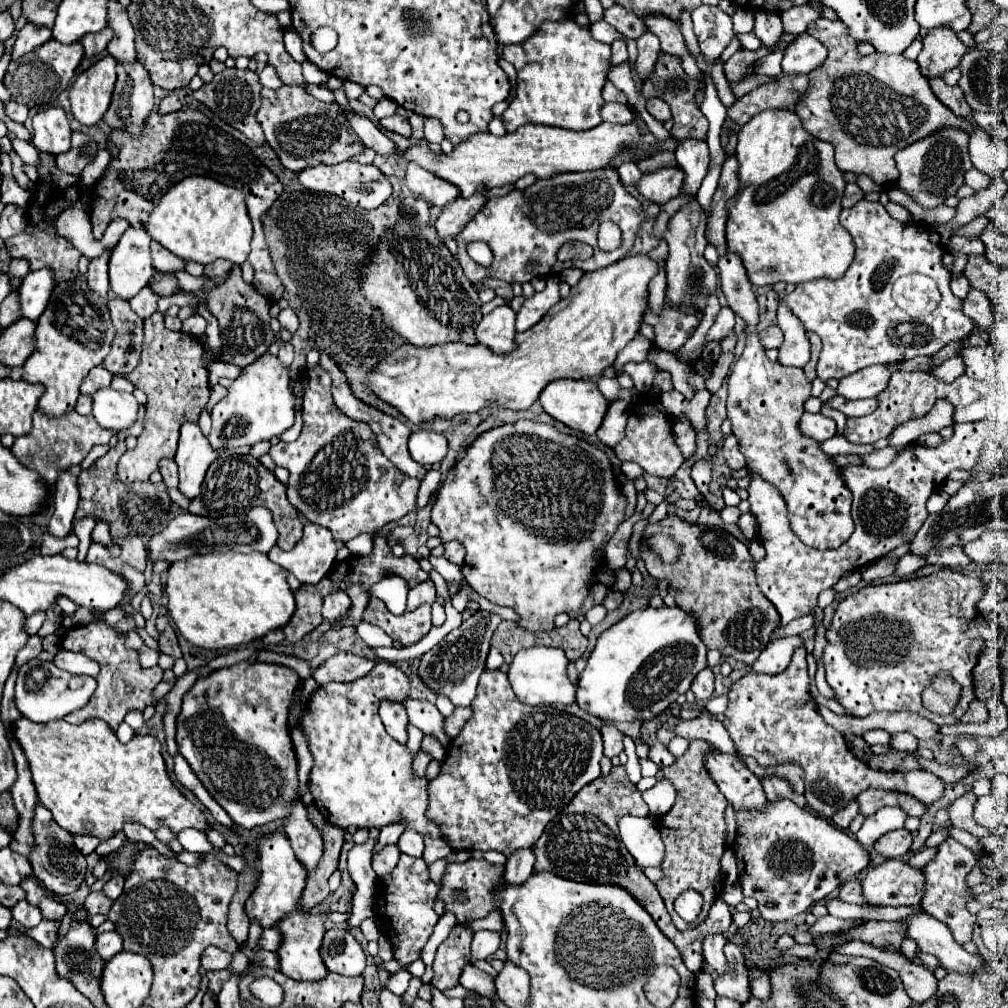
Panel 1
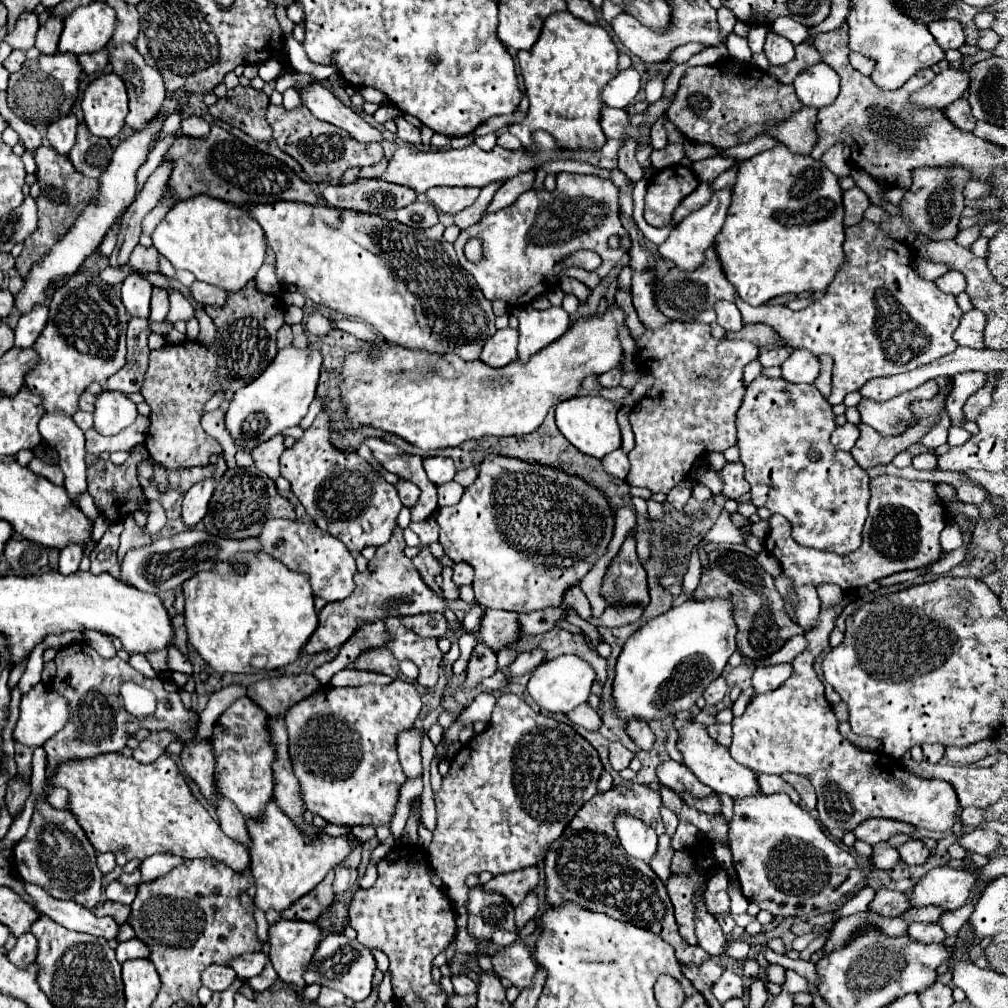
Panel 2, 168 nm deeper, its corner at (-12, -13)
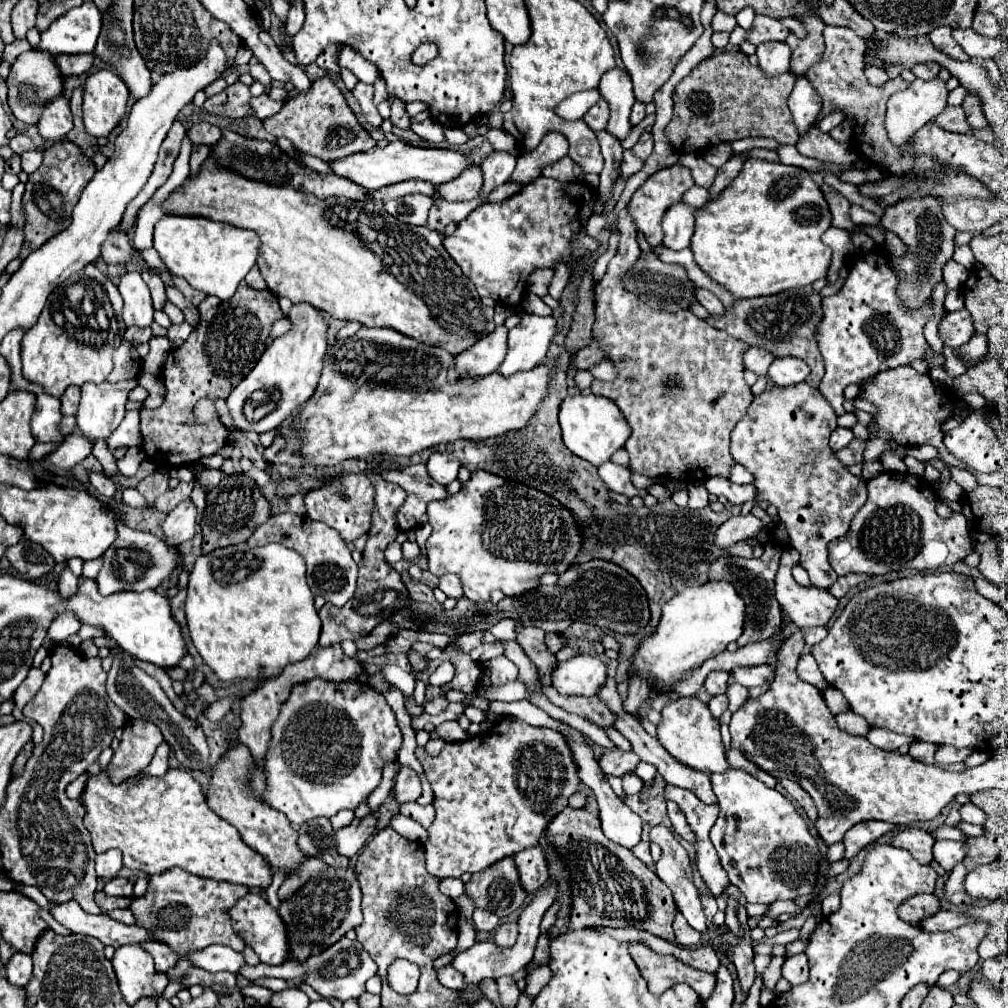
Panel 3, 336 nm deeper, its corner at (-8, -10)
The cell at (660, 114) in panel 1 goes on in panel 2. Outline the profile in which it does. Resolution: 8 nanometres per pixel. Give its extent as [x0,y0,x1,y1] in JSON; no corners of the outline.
[650,116,668,148]

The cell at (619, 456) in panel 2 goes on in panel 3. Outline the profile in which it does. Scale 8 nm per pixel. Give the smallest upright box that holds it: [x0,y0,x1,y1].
[598,461,646,497]

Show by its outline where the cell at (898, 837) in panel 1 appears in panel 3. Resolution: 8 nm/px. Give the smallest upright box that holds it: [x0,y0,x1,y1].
[892,827,934,863]

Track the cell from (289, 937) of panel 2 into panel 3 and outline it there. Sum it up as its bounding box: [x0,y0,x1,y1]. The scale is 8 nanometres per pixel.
[230,893,288,965]

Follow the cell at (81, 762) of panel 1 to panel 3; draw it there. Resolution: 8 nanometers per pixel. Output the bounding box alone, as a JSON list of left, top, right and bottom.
[82,769,272,889]

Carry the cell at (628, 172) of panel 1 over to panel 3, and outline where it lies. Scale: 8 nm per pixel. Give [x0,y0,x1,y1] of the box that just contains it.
[598,69,634,139]

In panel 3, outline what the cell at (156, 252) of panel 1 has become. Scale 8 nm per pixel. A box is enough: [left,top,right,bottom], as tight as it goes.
[102,229,134,263]

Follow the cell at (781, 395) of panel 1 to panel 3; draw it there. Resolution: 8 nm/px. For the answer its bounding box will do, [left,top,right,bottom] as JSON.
[730,383,866,589]

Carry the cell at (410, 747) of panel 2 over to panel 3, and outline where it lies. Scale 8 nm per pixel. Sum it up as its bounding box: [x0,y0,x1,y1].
[394,767,420,803]

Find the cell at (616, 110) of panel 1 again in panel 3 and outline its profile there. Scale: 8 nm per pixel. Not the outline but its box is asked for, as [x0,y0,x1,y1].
[584,99,610,131]

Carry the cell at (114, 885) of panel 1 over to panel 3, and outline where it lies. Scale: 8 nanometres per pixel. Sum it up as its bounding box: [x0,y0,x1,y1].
[104,877,132,895]

